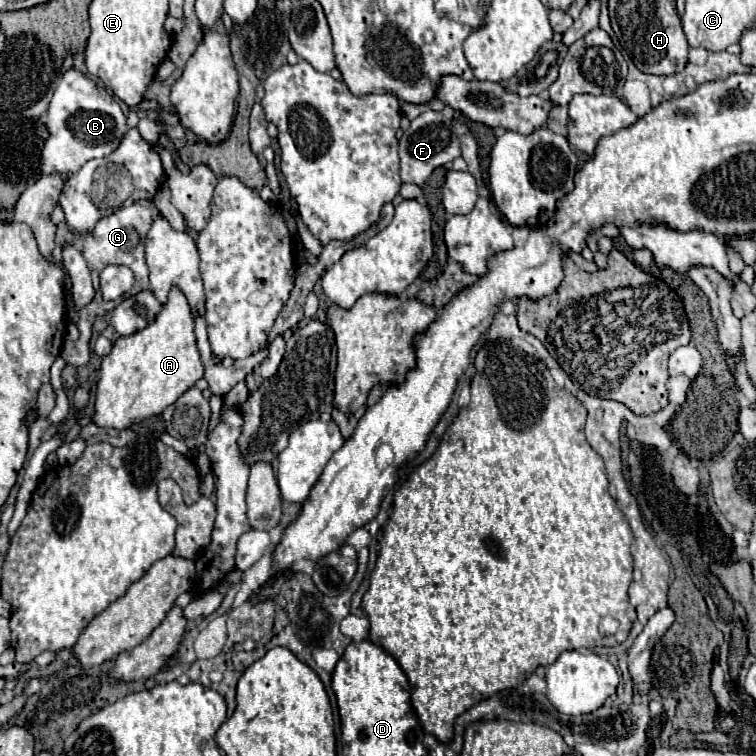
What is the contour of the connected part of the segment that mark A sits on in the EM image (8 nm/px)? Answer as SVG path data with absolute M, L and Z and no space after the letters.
M174 286L168 294L168 300L162 304L156 318L140 332L130 336L120 336L112 352L102 360L100 378L96 386L96 414L94 424L102 428L128 428L132 422L140 422L144 418L162 414L166 406L176 402L188 388L192 388L200 378L204 378L204 364L200 360L200 352L194 336L194 316L186 296Z

